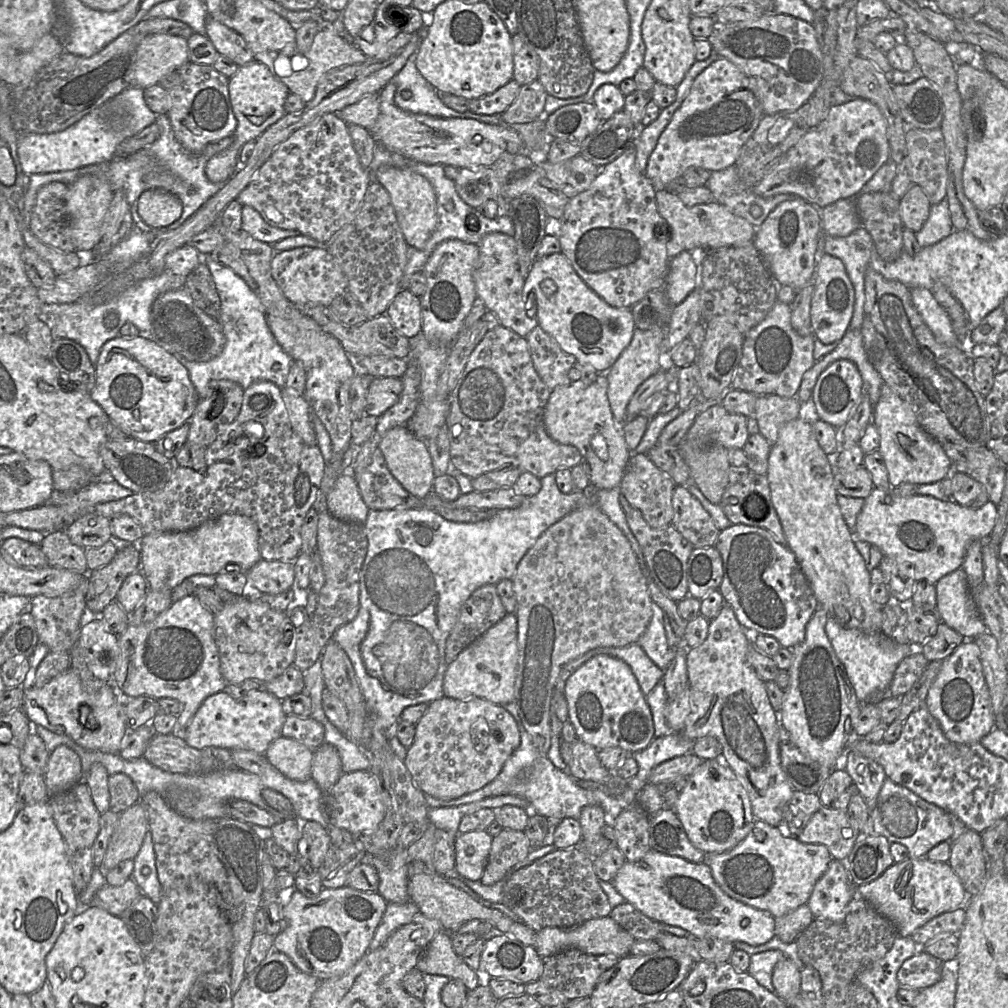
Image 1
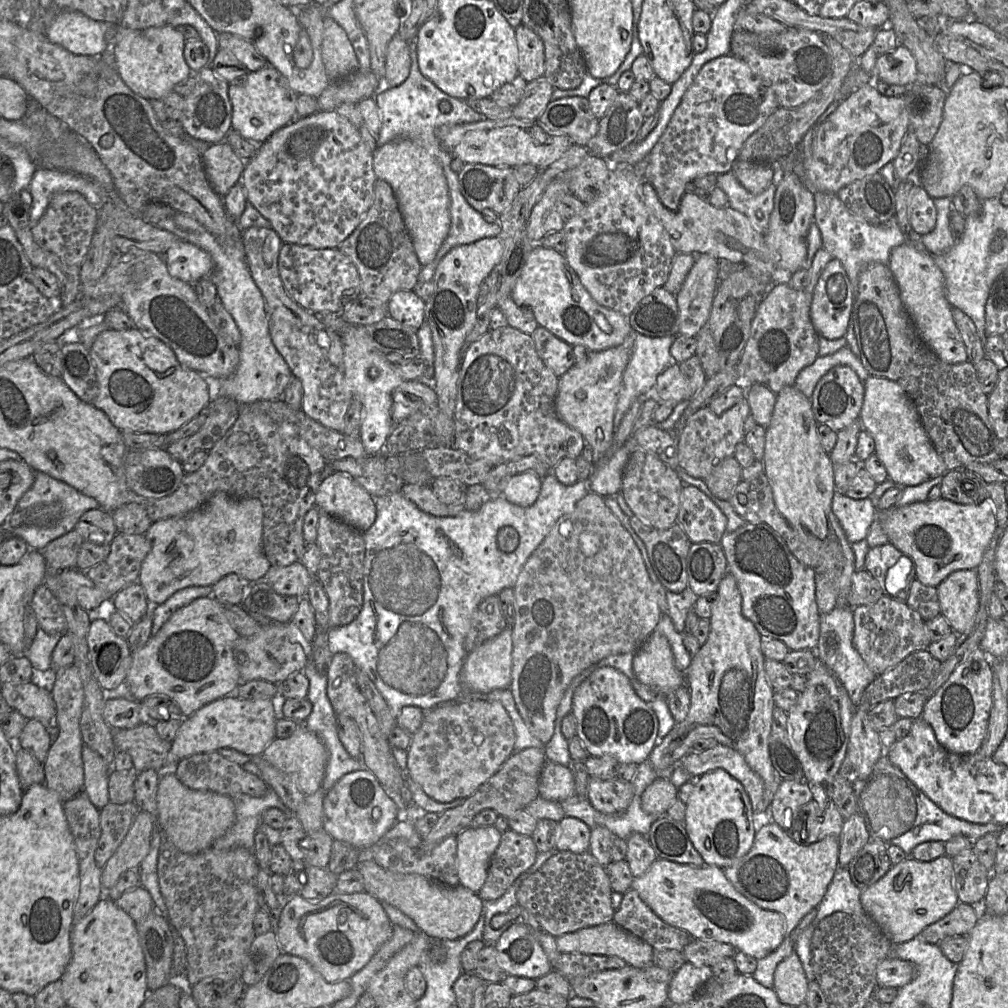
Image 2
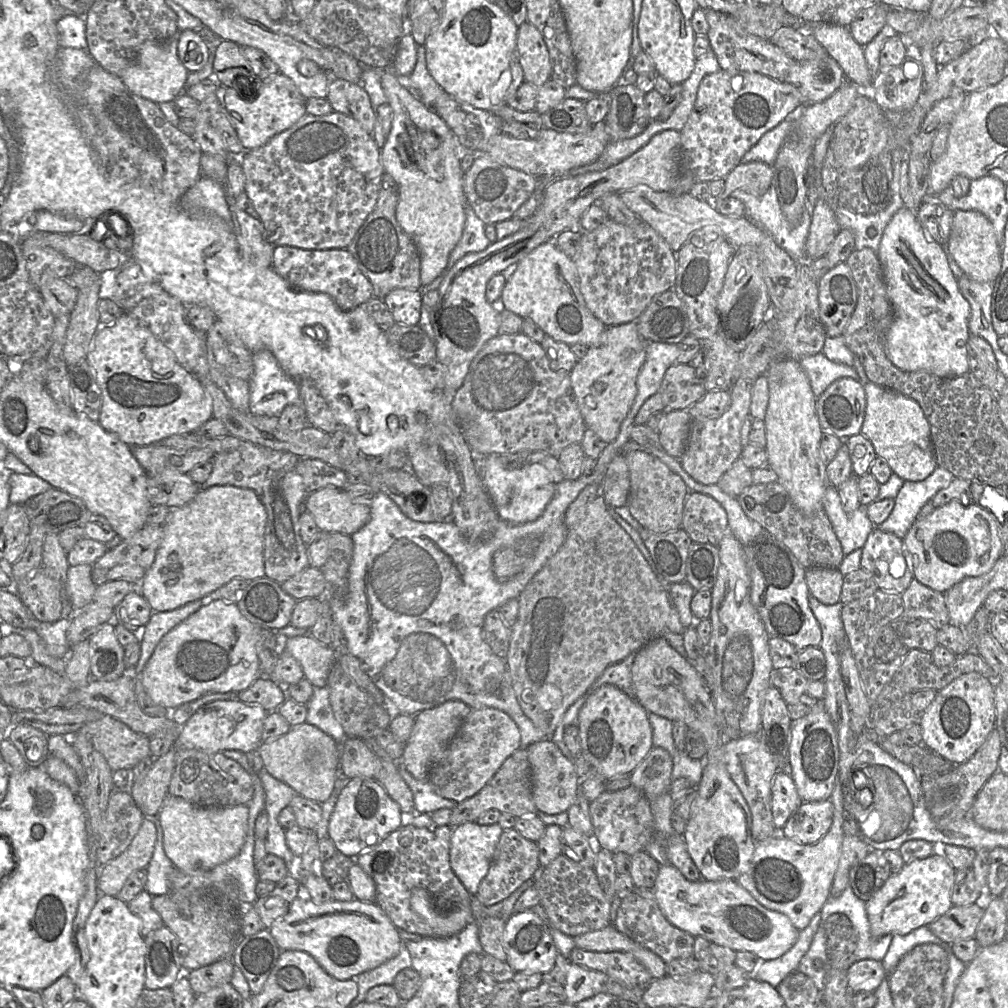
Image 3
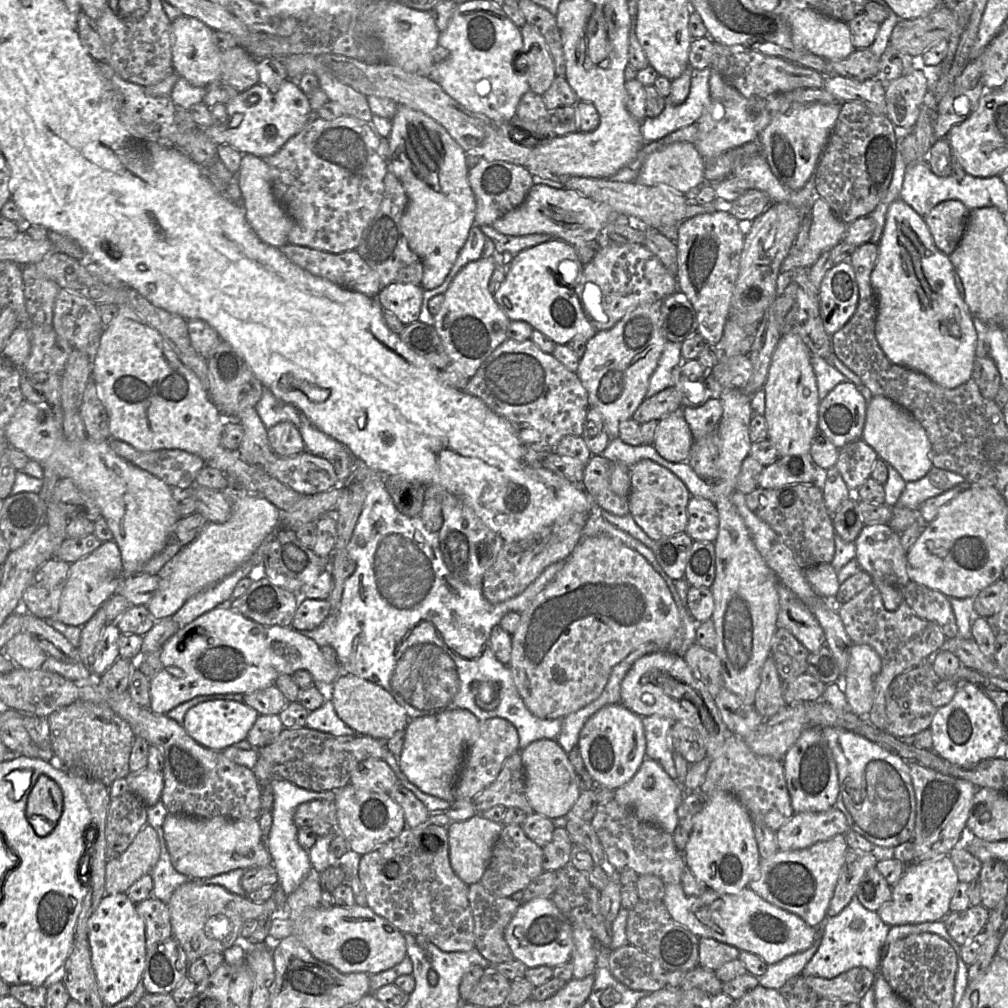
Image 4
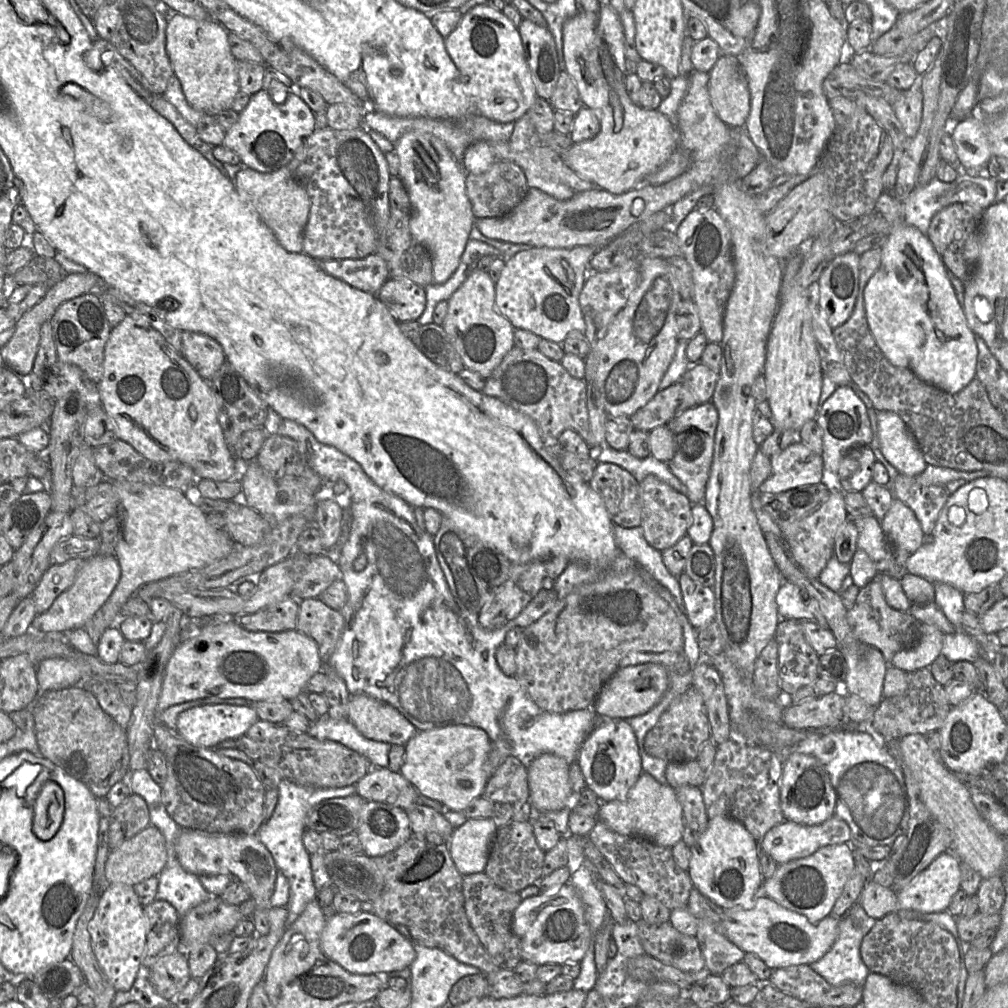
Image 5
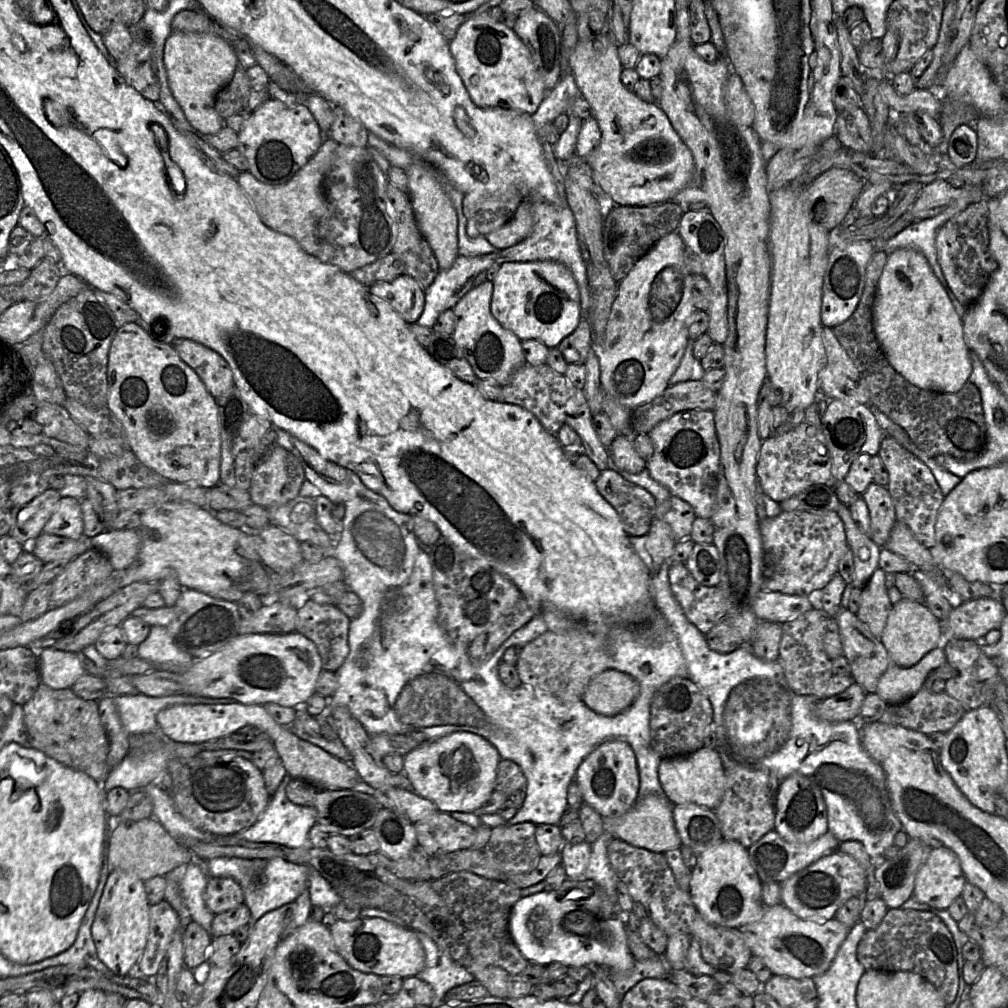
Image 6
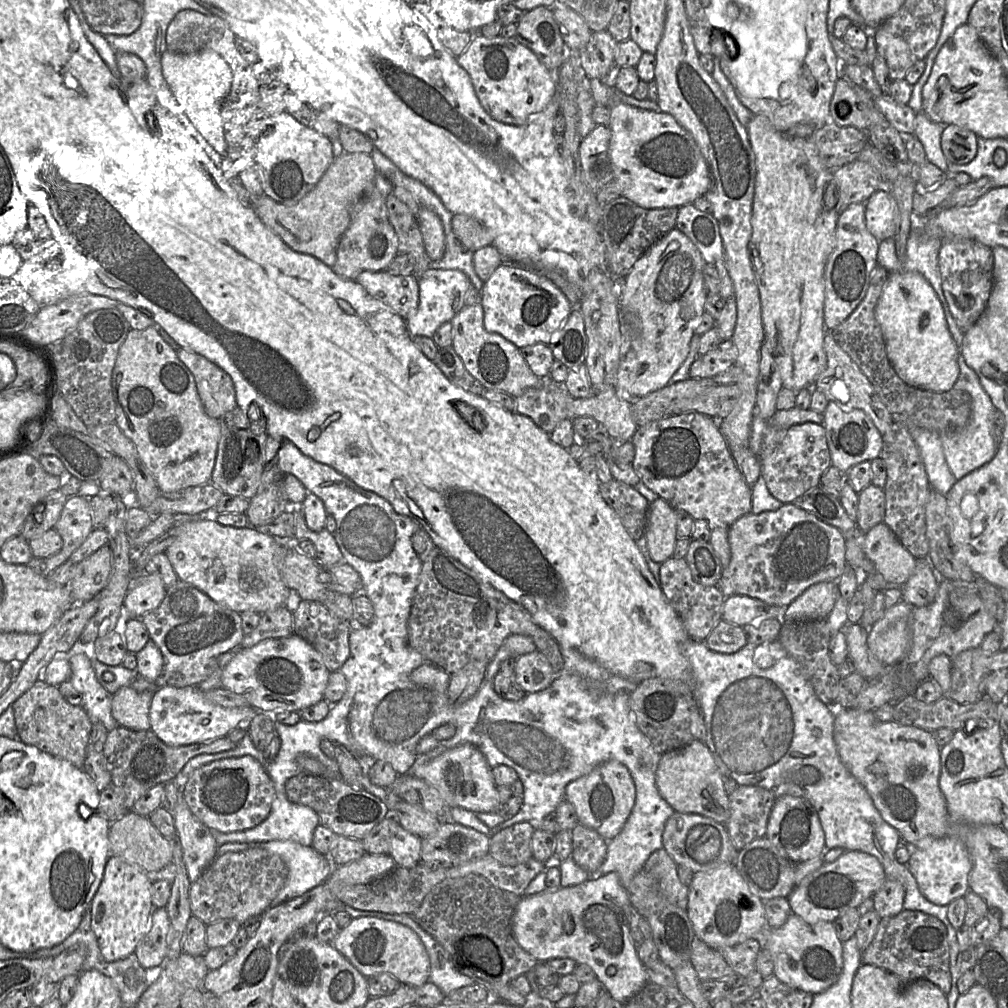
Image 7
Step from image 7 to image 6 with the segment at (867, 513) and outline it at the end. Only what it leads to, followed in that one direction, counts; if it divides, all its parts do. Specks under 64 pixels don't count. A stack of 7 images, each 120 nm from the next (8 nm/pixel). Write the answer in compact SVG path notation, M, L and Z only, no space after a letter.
M872 482L861 495L870 515L870 539L884 547L896 522L892 499L885 486Z

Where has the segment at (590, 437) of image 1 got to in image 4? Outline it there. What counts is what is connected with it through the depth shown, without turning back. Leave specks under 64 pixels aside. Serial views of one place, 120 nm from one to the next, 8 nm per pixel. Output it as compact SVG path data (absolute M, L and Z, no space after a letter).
M655 301L629 310L610 329L599 331L590 338L580 358L575 374L587 391L589 407L596 409L601 415L609 441L618 438L620 423L632 419L634 412L646 399L649 380L667 343L660 327L660 303L661 301Z

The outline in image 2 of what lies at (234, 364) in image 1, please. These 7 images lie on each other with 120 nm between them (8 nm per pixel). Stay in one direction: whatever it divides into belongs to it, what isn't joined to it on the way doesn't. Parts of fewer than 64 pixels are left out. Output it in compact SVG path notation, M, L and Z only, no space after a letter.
M174 212L160 220L156 226L176 234L181 240L193 243L210 254L213 269L209 278L216 286L218 298L234 319L241 334L238 346L240 360L235 372L226 378L205 376L210 399L225 396L236 400L240 405L281 399L293 376L271 341L265 302L250 275L242 243L238 243L238 247L224 247L196 219L181 212Z

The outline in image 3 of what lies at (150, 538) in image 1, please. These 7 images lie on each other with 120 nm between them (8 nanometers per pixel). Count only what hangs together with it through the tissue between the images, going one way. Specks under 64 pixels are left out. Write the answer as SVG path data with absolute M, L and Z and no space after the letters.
M229 485L201 488L187 504L171 508L154 562L139 591L153 612L163 612L208 597L235 578L252 581L264 577L266 523L266 508L253 490Z

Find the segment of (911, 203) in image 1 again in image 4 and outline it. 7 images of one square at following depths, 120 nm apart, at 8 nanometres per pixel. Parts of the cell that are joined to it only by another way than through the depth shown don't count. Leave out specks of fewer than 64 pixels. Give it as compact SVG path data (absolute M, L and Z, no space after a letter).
M958 200L937 204L924 218L936 247L950 256L966 230L970 210Z

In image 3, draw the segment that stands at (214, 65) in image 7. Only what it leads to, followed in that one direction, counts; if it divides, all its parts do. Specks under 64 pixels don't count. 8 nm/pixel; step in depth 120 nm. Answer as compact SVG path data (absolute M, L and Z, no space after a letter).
M192 30L179 32L178 58L189 73L200 71L209 59L209 47L205 40Z

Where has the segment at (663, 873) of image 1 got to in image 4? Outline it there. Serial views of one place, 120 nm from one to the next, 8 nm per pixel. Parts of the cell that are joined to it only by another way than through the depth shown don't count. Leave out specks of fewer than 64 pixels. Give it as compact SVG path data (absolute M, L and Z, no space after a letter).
M666 884L663 903L672 919L698 938L713 938L740 951L754 953L767 965L808 949L815 938L815 927L769 903L749 887L736 894L722 894L707 888L700 896L688 896L681 884Z

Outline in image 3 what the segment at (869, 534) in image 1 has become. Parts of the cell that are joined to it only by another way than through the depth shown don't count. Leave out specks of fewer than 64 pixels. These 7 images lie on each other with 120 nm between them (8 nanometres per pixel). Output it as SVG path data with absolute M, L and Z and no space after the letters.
M955 500L935 508L925 518L915 520L903 538L903 544L912 560L914 579L941 593L966 577L987 573L1003 554L996 517L975 503L963 505Z

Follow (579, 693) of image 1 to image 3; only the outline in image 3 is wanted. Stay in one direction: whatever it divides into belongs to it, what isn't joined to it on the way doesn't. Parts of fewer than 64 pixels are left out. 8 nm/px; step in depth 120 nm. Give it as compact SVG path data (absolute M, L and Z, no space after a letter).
M604 684L589 695L579 711L578 728L582 754L607 779L630 775L653 748L647 710L612 684Z

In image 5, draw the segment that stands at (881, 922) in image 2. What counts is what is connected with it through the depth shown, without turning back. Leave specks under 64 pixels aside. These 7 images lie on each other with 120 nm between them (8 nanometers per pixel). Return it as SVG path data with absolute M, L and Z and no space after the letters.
M951 851L938 855L896 894L897 909L921 913L947 911L952 897L960 889L960 863Z

